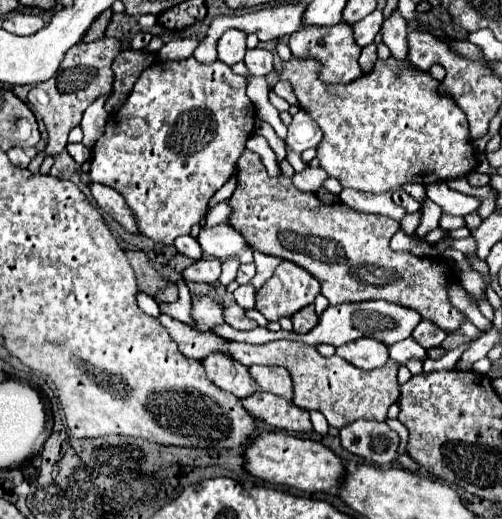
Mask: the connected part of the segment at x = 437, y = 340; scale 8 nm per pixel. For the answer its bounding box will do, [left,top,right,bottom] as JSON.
[411,321,447,349]

